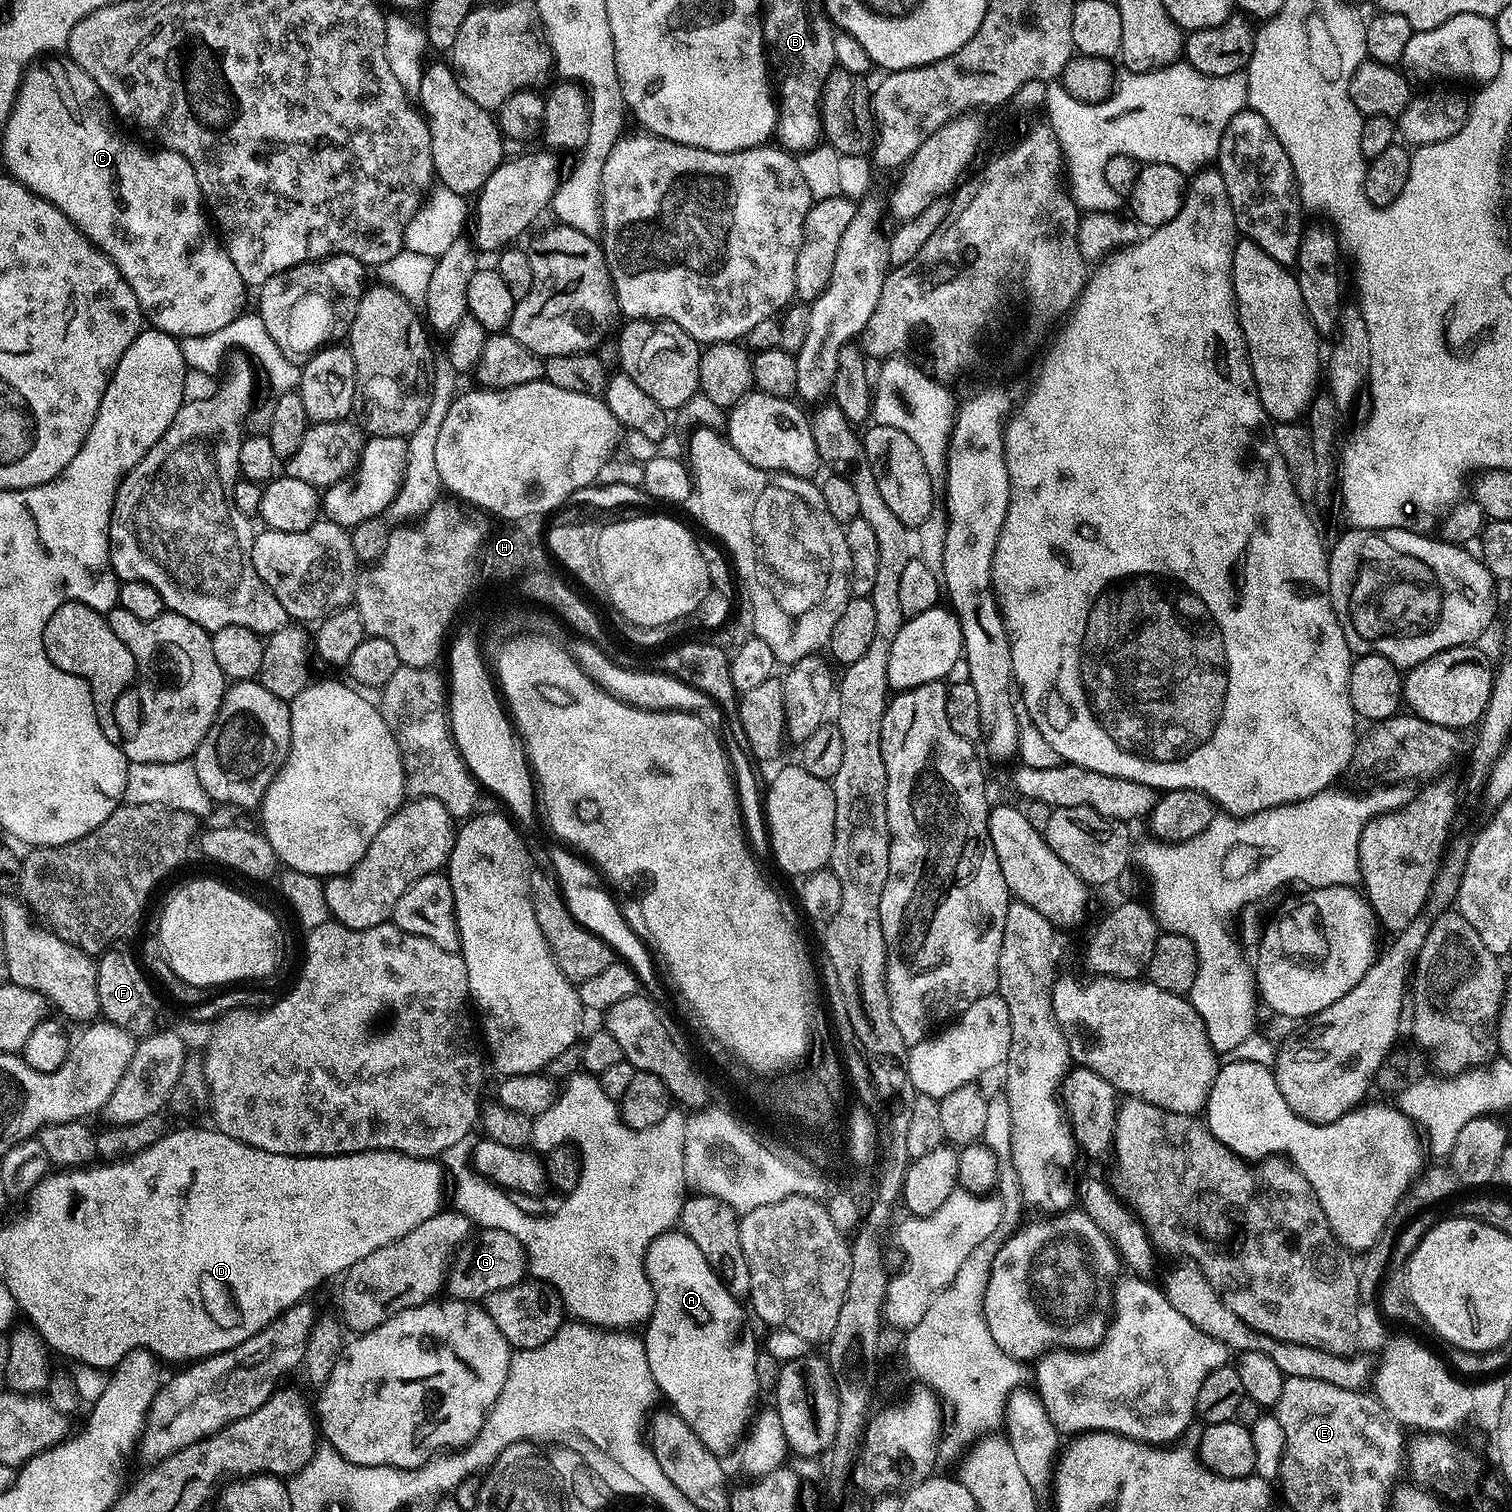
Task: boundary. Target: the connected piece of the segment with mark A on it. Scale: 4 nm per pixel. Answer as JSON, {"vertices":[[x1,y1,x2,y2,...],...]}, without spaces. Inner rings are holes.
{"vertices":[[673,1230,654,1238,648,1253,644,1255,644,1269,656,1304,652,1307,652,1317,646,1321,642,1339,657,1389,663,1399,665,1396,672,1403,669,1405,688,1423,690,1430,702,1438,702,1446,706,1446,706,1450,718,1457,727,1457,727,1452,732,1447,733,1451,743,1441,757,1407,756,1396,760,1392,758,1378,754,1378,758,1337,748,1325,745,1305,743,1308,740,1305,743,1303,730,1294,710,1262,702,1258,702,1250,694,1246,685,1232]]}

